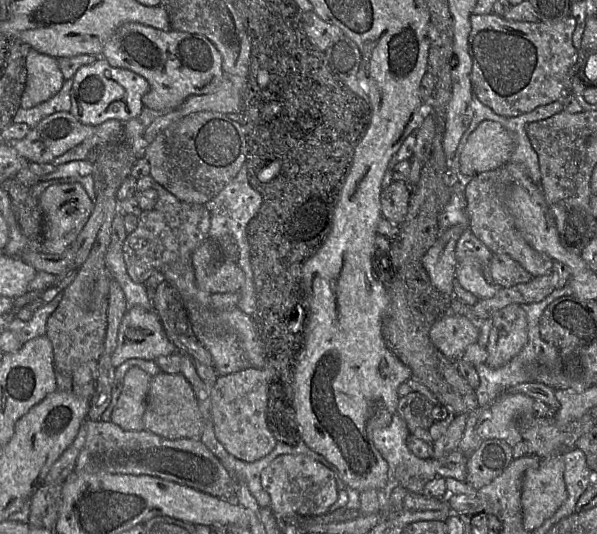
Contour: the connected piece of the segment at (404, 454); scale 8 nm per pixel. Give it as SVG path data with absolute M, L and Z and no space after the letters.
M395 412L391 423L387 427L376 429L373 432L373 444L388 464L386 486L378 490L380 509L383 506L384 500L389 497L392 490L396 487L403 487L411 492L421 494L425 484L434 478L453 478L460 482L465 482L466 480L468 457L462 452L455 450L439 459L433 457L420 459L412 454L407 446L407 437L409 435L407 423L397 412Z

